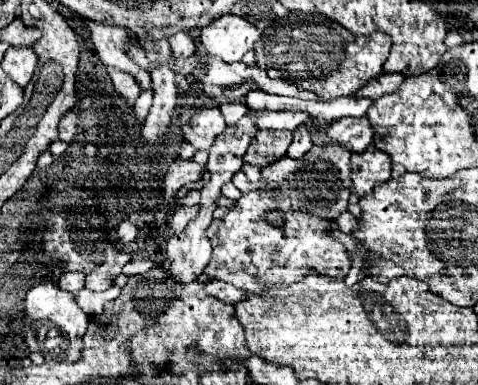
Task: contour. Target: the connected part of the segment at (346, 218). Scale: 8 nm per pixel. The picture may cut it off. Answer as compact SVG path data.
M341 212L341 216L335 220L337 222L337 226L339 226L339 230L341 232L345 232L345 234L349 234L353 228L355 228L355 224L357 224L357 218L351 214L351 212Z

